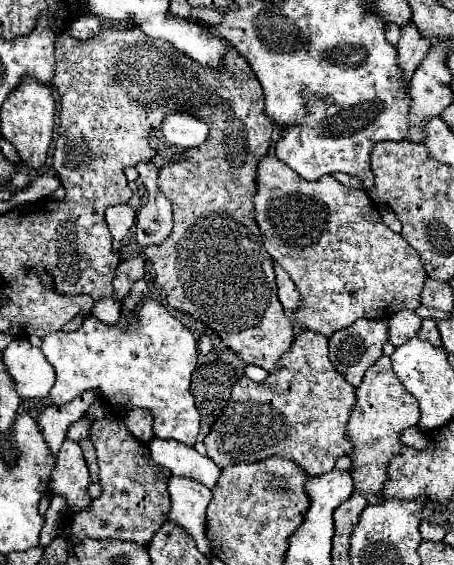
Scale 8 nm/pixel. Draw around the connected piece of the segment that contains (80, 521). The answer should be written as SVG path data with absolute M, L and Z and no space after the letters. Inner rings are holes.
M106 416L102 420L96 420L90 430L90 440L94 442L98 454L102 494L92 500L90 508L84 508L84 512L74 514L70 524L73 546L84 536L150 544L152 536L166 522L166 508L170 508L168 480L172 472L156 464L150 458L148 444L140 442L118 418Z

